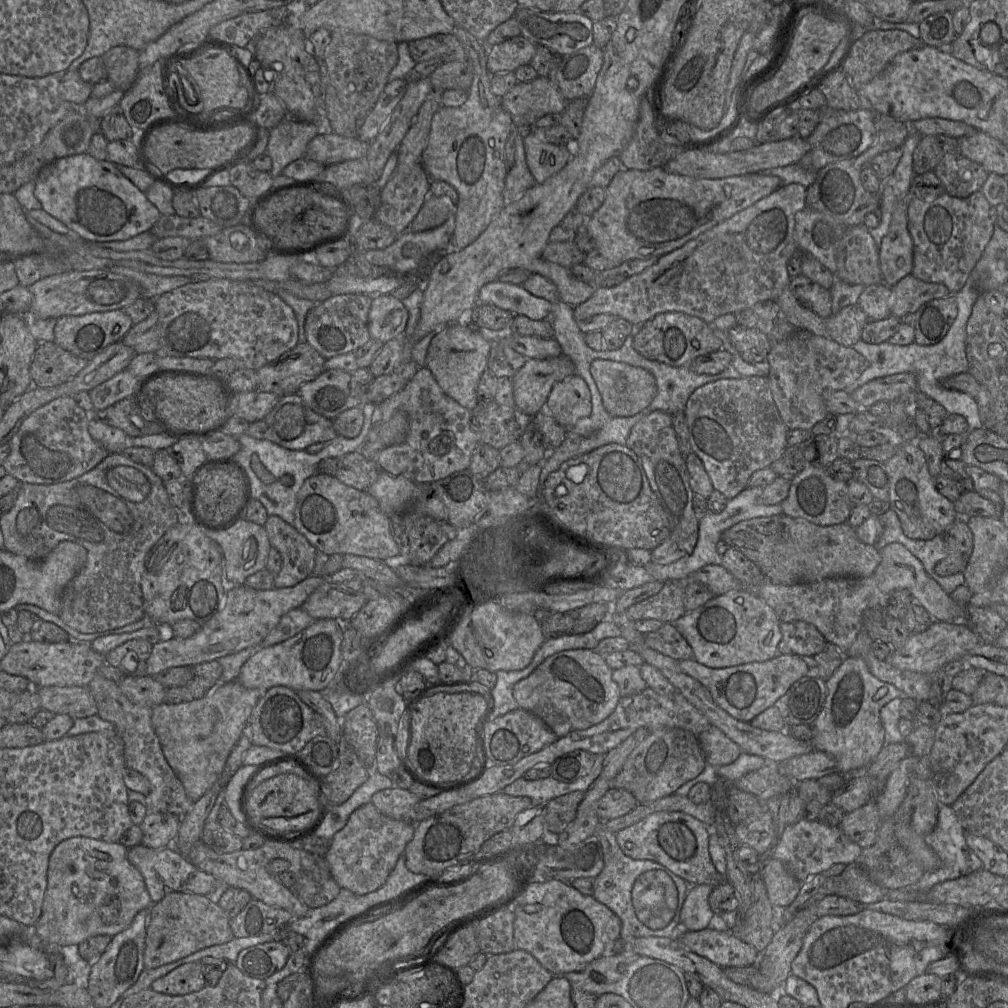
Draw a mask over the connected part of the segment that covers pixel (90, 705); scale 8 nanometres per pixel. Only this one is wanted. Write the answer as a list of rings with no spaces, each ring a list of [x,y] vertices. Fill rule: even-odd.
[[[50,686],[35,688],[41,710],[66,714],[75,719],[97,715],[95,699],[87,686]]]

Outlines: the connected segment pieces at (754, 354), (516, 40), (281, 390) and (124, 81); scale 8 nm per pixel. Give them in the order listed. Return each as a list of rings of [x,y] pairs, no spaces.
[[[737,325],[728,330],[728,336],[743,360],[751,364],[765,364],[772,340],[757,328]]]
[[[523,36],[514,37],[502,44],[490,47],[488,50],[487,67],[491,74],[515,72],[519,67],[530,65],[531,60],[536,54],[538,45],[524,38]]]
[[[308,342],[298,343],[293,349],[257,370],[256,390],[272,392],[278,396],[294,394],[303,384],[314,380],[325,371],[325,361],[326,359]]]
[[[116,46],[104,53],[101,58],[107,71],[107,80],[113,84],[114,89],[127,91],[139,74],[139,52],[128,46]]]

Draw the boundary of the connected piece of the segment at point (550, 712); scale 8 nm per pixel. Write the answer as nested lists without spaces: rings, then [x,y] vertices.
[[[589,649],[566,650],[546,658],[527,678],[514,685],[513,697],[520,709],[542,719],[558,738],[602,722],[613,713],[621,698],[619,687],[613,680],[613,670],[602,655]]]

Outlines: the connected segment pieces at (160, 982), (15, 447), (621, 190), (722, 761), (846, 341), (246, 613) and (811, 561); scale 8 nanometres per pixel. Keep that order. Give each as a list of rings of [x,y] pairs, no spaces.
[[[200,961],[183,964],[156,979],[151,989],[167,995],[185,995],[197,992],[207,985]]]
[[[71,396],[56,398],[33,411],[8,442],[10,453],[2,466],[20,483],[56,484],[77,478],[93,469],[110,453],[89,433],[90,413],[82,409]]]
[[[664,167],[645,171],[623,168],[606,187],[606,197],[602,205],[586,219],[585,229],[594,241],[594,250],[604,256],[611,266],[635,259],[648,260],[682,247],[686,242],[748,208],[781,186],[778,177],[759,173],[705,179],[670,173]]]
[[[714,726],[698,735],[698,741],[707,763],[715,769],[731,764],[742,753],[735,742]]]
[[[859,305],[843,308],[825,319],[826,336],[845,347],[853,347],[862,340],[862,332],[870,321]]]
[[[311,575],[295,586],[271,590],[256,590],[244,584],[227,585],[223,606],[197,633],[188,638],[178,638],[164,632],[162,639],[153,644],[146,661],[146,675],[152,676],[171,667],[195,666],[258,645],[284,614],[300,608],[314,590],[326,581],[330,581],[328,577]]]
[[[779,514],[741,521],[723,532],[721,540],[754,562],[774,584],[794,585],[834,577],[869,577],[881,562],[875,545],[862,542],[847,522],[819,526]]]

